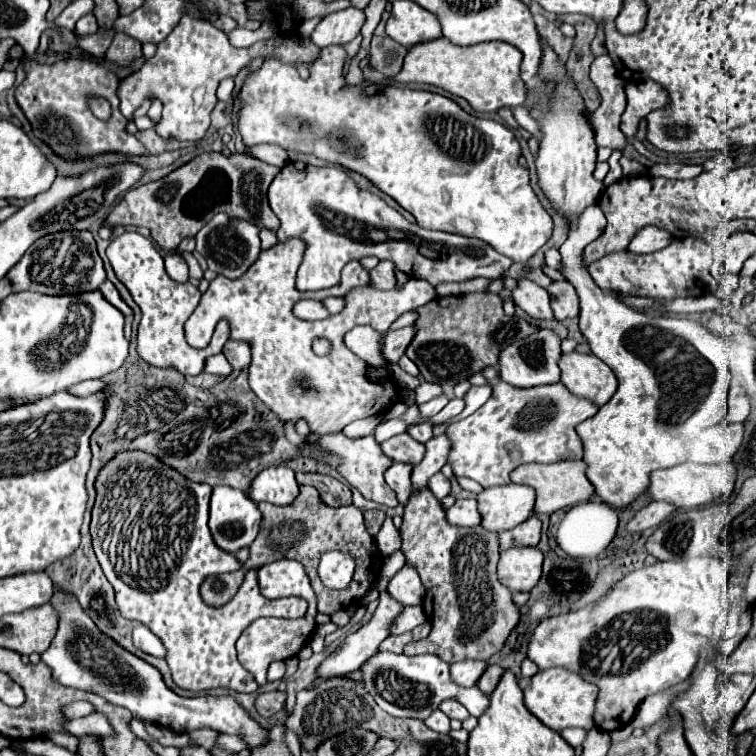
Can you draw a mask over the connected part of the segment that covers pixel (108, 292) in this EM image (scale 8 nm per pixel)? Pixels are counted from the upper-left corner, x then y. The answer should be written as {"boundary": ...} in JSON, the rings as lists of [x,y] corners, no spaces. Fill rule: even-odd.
{"boundary":[[[104,281],[102,285],[100,285],[100,291],[102,291],[102,295],[114,305],[114,307],[118,307],[124,315],[132,315],[132,309],[122,301],[122,297],[120,297],[120,293],[118,293],[118,289],[112,285],[112,281]]]}

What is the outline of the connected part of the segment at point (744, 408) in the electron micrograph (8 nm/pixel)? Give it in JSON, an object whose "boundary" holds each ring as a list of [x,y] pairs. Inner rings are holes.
{"boundary":[[[732,385],[728,391],[728,423],[742,423],[746,421],[750,413],[750,403],[748,403],[748,395],[744,393],[742,387]]]}

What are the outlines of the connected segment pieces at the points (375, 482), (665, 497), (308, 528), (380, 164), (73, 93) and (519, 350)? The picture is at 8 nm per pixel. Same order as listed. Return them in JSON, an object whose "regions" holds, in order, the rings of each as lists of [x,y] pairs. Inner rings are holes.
{"regions":[[[[334,431],[334,433],[326,433],[326,435],[310,433],[306,439],[308,439],[308,445],[300,449],[302,457],[312,457],[316,461],[324,461],[332,469],[336,469],[352,487],[356,487],[364,495],[364,499],[376,501],[386,507],[398,505],[396,495],[390,491],[390,487],[384,481],[384,471],[392,465],[392,459],[388,459],[380,451],[380,445],[376,443],[376,439],[372,435],[360,437],[360,439],[350,439],[344,435],[344,431]]],[[[684,463],[684,465],[670,467],[670,469],[652,471],[648,493],[650,493],[652,501],[664,501],[664,503],[672,503],[676,507],[696,509],[696,507],[702,507],[702,505],[706,505],[706,503],[722,497],[722,495],[730,497],[732,489],[734,489],[734,481],[736,481],[734,463],[726,463],[726,465]]],[[[302,485],[300,487],[300,495],[286,507],[278,507],[278,505],[270,505],[270,503],[258,503],[258,509],[262,511],[262,523],[260,523],[260,533],[258,533],[258,539],[254,539],[252,547],[250,547],[250,557],[248,561],[234,573],[226,573],[226,575],[220,575],[218,581],[222,583],[222,591],[216,591],[214,585],[216,585],[216,579],[208,577],[202,587],[200,587],[200,593],[202,593],[202,599],[208,603],[208,605],[224,605],[232,599],[232,595],[238,591],[244,575],[250,571],[250,569],[260,569],[262,565],[266,563],[272,563],[272,561],[278,561],[278,559],[296,559],[300,561],[306,571],[308,571],[308,577],[310,577],[310,583],[316,591],[316,601],[318,601],[318,611],[320,613],[326,613],[326,615],[332,615],[336,613],[338,609],[350,605],[350,603],[358,603],[362,599],[362,595],[368,591],[368,587],[374,583],[376,575],[378,575],[378,569],[380,569],[380,557],[378,553],[374,551],[374,569],[372,569],[372,537],[368,535],[366,531],[366,525],[364,525],[364,515],[358,507],[354,505],[348,505],[348,507],[328,507],[322,503],[318,491],[310,485]],[[328,549],[338,549],[338,551],[344,551],[348,553],[354,561],[356,561],[356,571],[354,571],[354,577],[350,581],[350,585],[342,591],[332,591],[328,587],[322,585],[316,569],[318,569],[318,561],[320,561],[320,555],[326,553]]],[[[342,47],[322,49],[320,59],[312,65],[310,77],[304,81],[292,65],[284,65],[276,59],[264,61],[260,71],[250,75],[240,91],[244,107],[238,125],[244,143],[250,147],[274,143],[284,149],[314,153],[328,163],[352,169],[412,213],[418,225],[482,239],[498,253],[518,263],[526,263],[528,257],[552,237],[552,215],[542,207],[534,193],[528,169],[518,163],[520,145],[508,127],[494,119],[474,117],[440,93],[388,85],[376,95],[360,95],[364,85],[344,87],[344,59],[346,51]]],[[[84,55],[82,59],[70,57],[54,65],[38,65],[34,61],[26,61],[24,71],[26,71],[26,79],[16,89],[16,101],[22,107],[28,121],[32,123],[34,135],[44,143],[48,143],[62,157],[78,159],[104,151],[120,151],[128,155],[148,153],[134,135],[124,131],[128,121],[118,109],[118,97],[116,97],[118,77],[106,67],[96,65],[88,55]],[[88,95],[104,97],[110,101],[112,115],[108,121],[96,119],[92,115],[86,103]],[[52,121],[60,125],[54,125]]],[[[540,329],[534,335],[524,337],[500,351],[498,375],[500,375],[500,381],[512,387],[524,387],[524,389],[558,383],[560,381],[558,359],[560,359],[560,339],[552,331]]]]}

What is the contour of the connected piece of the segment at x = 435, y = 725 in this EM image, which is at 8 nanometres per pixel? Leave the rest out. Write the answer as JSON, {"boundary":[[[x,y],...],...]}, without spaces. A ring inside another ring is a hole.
{"boundary":[[[432,711],[432,715],[424,721],[432,731],[438,731],[438,733],[448,733],[450,731],[450,719],[442,713],[442,711]]]}

